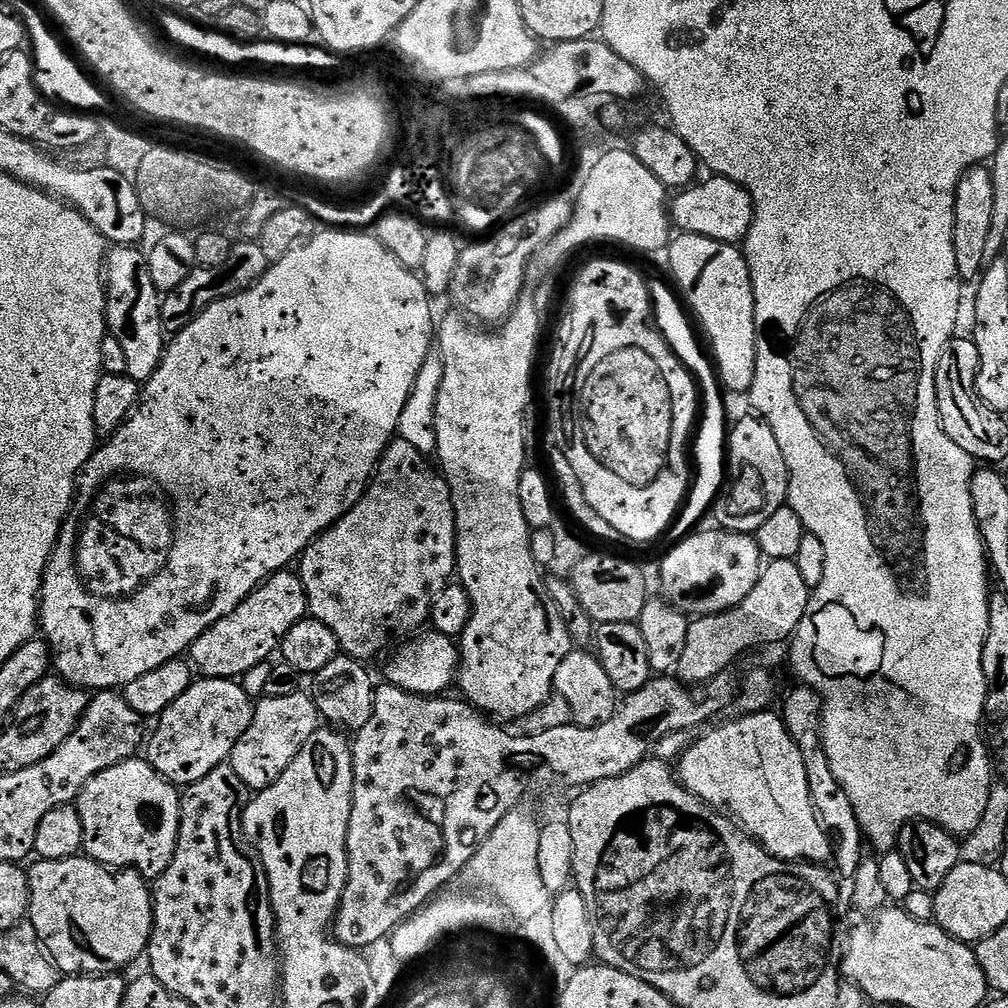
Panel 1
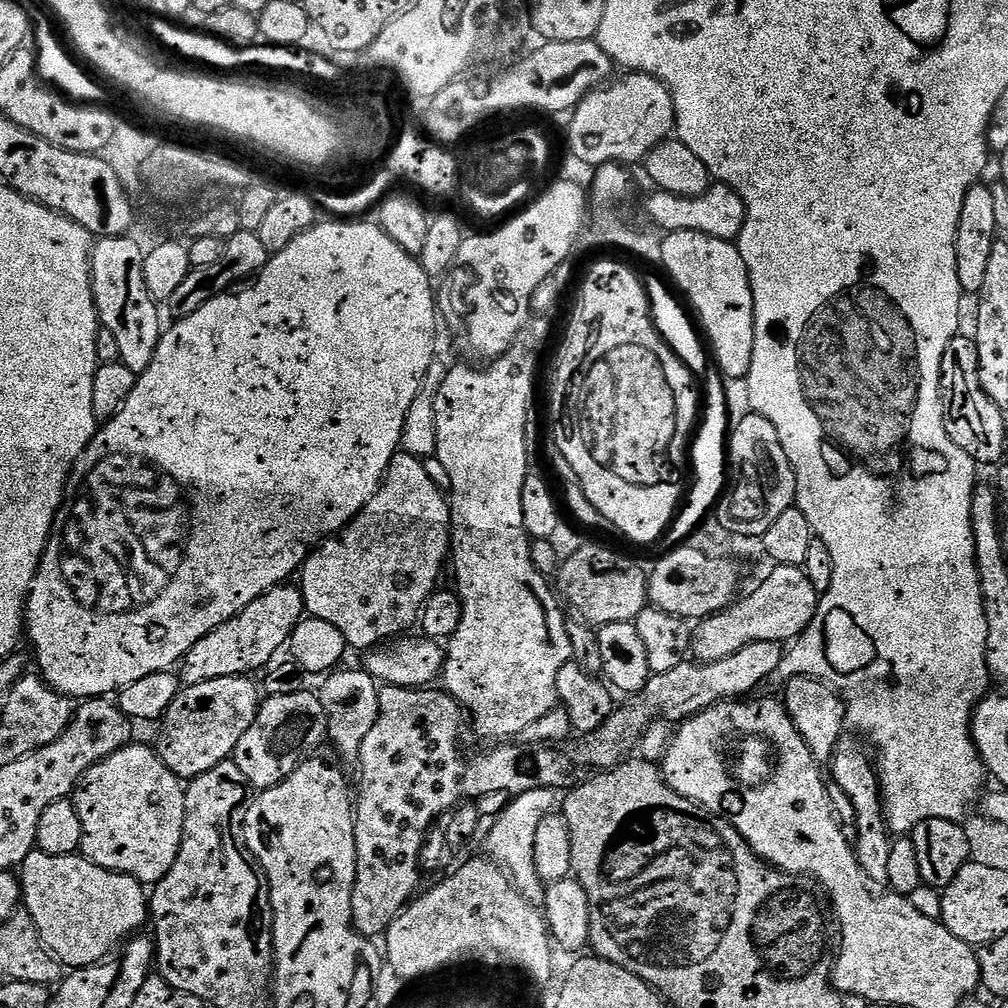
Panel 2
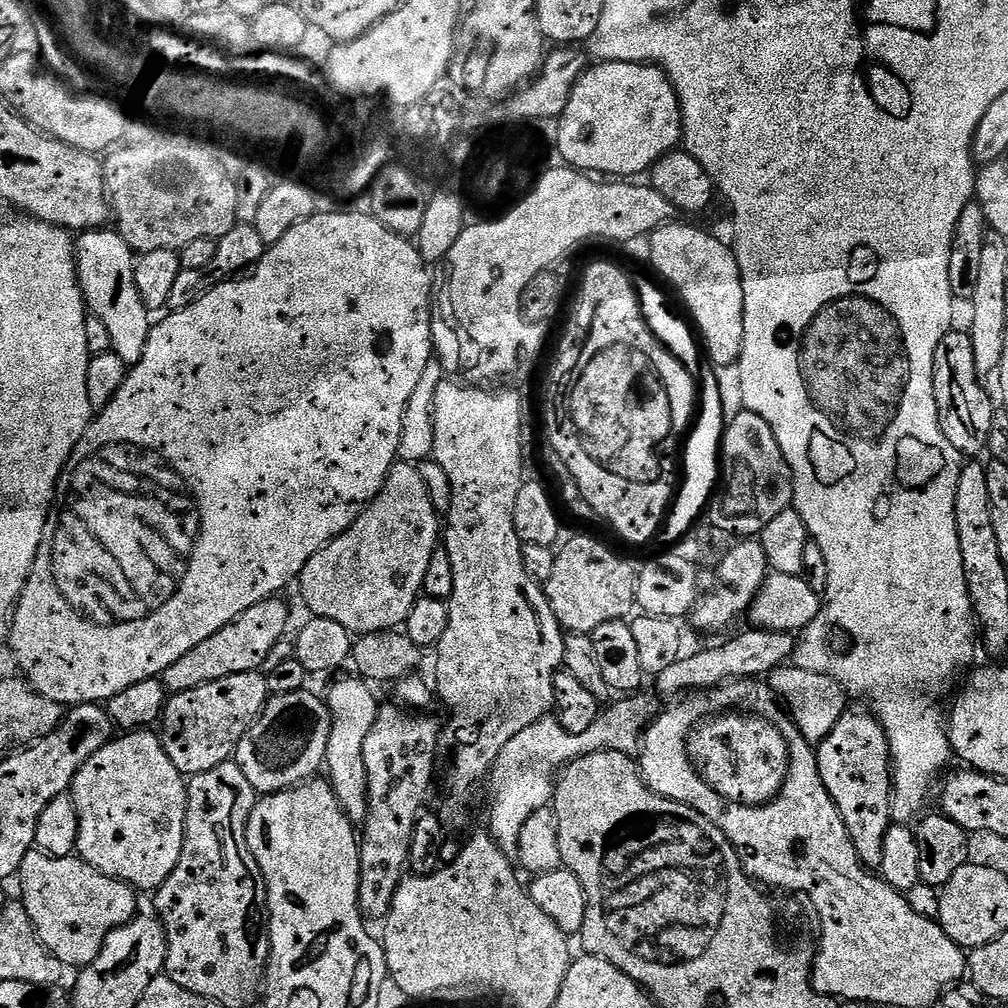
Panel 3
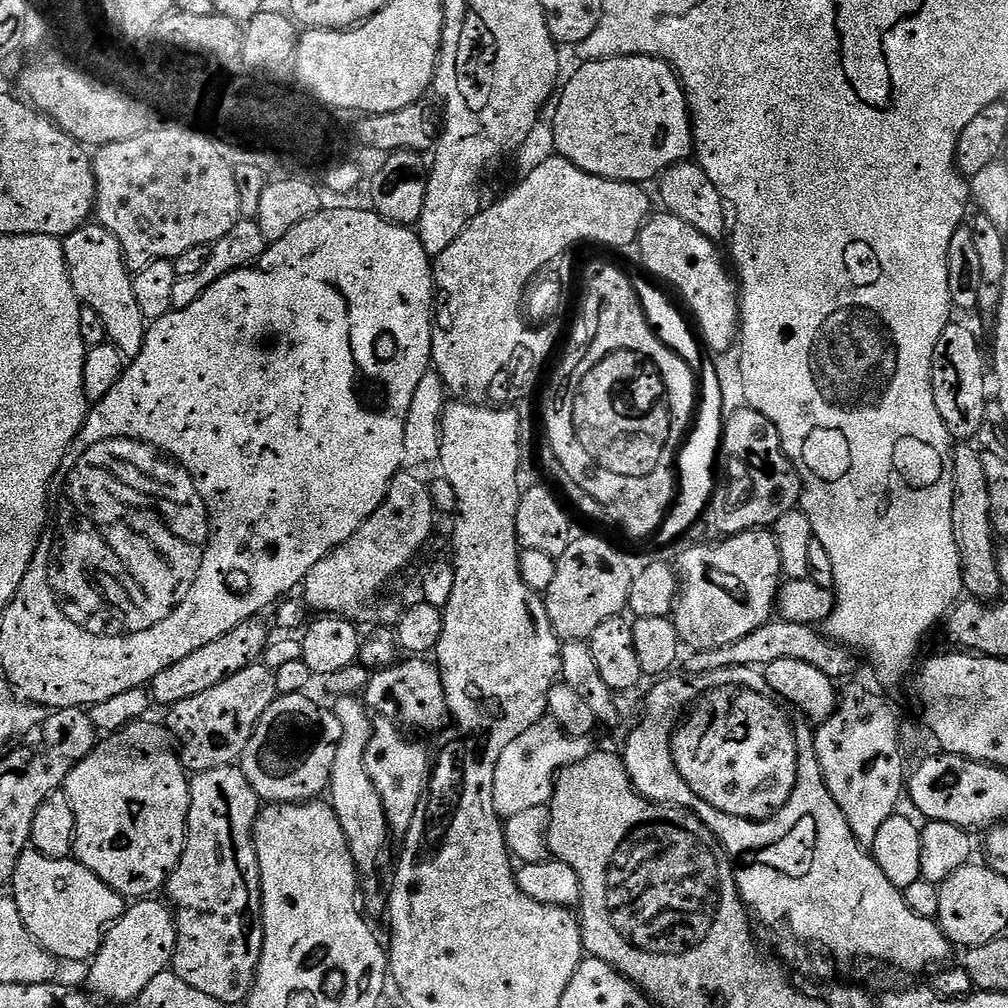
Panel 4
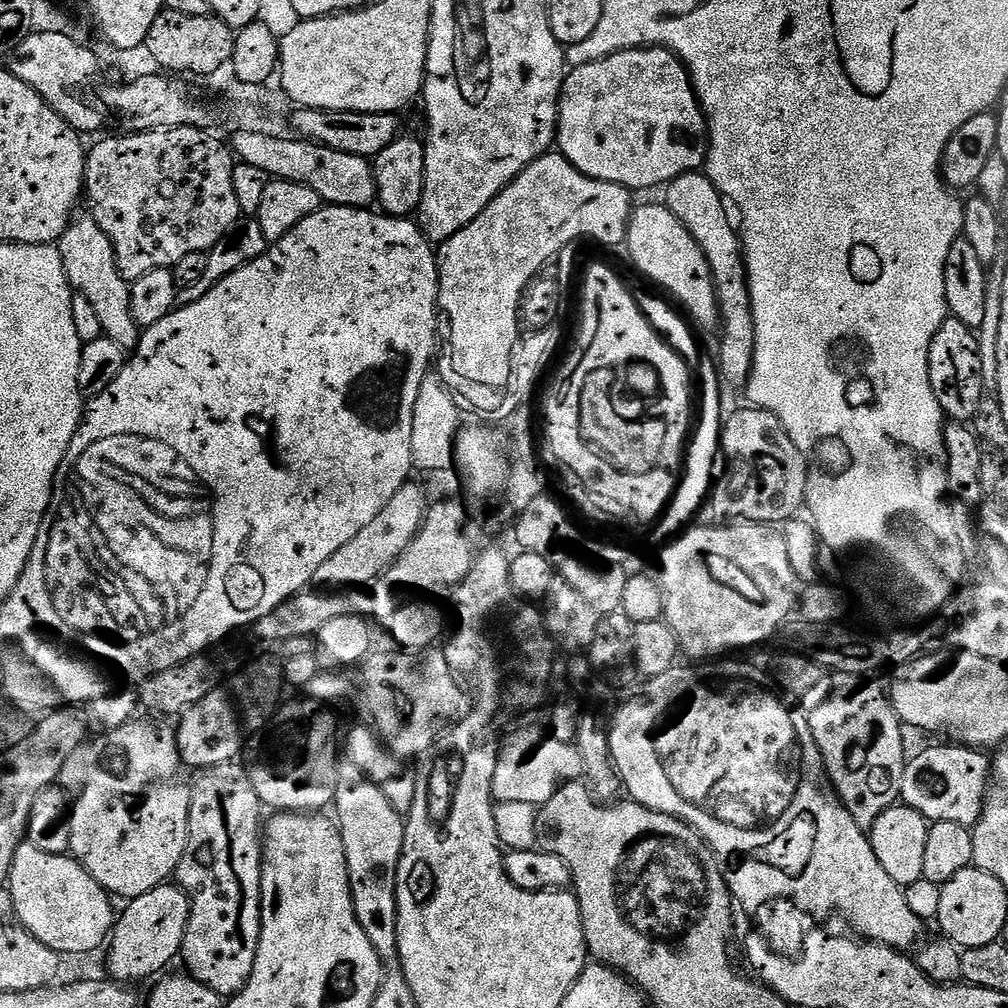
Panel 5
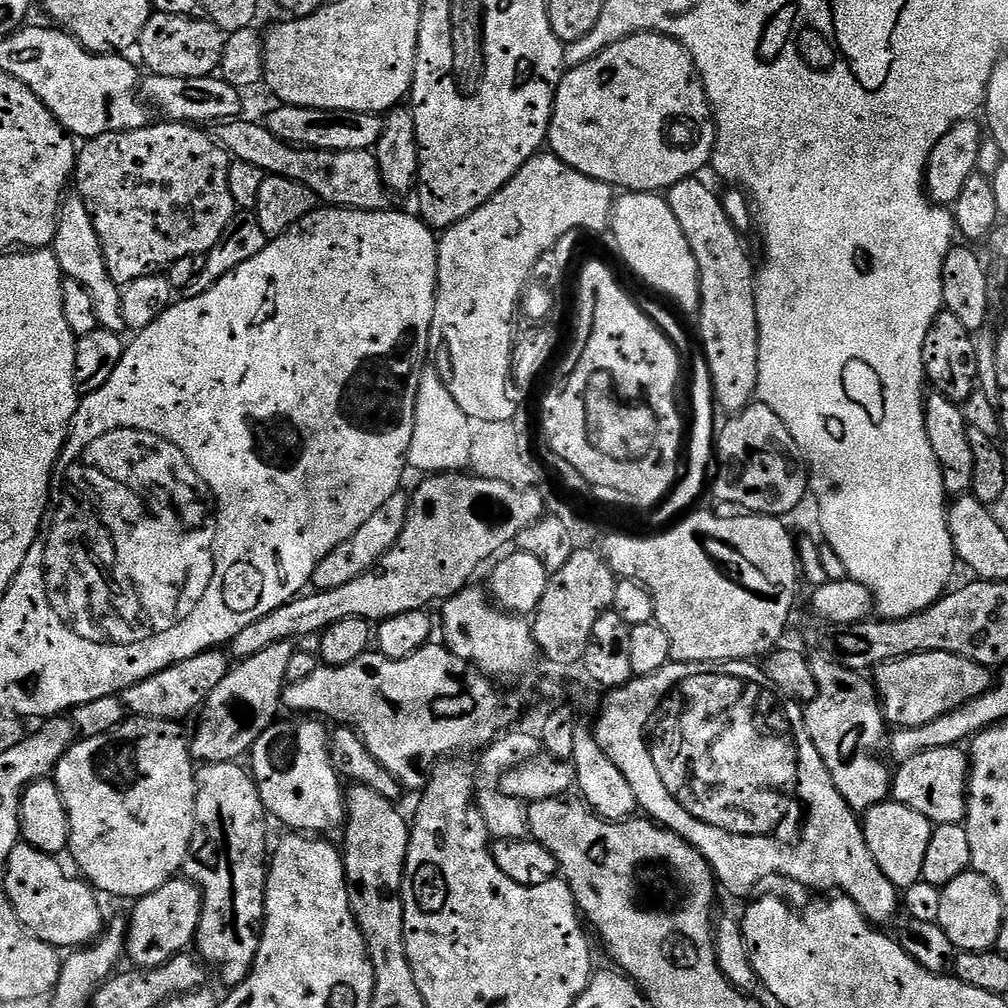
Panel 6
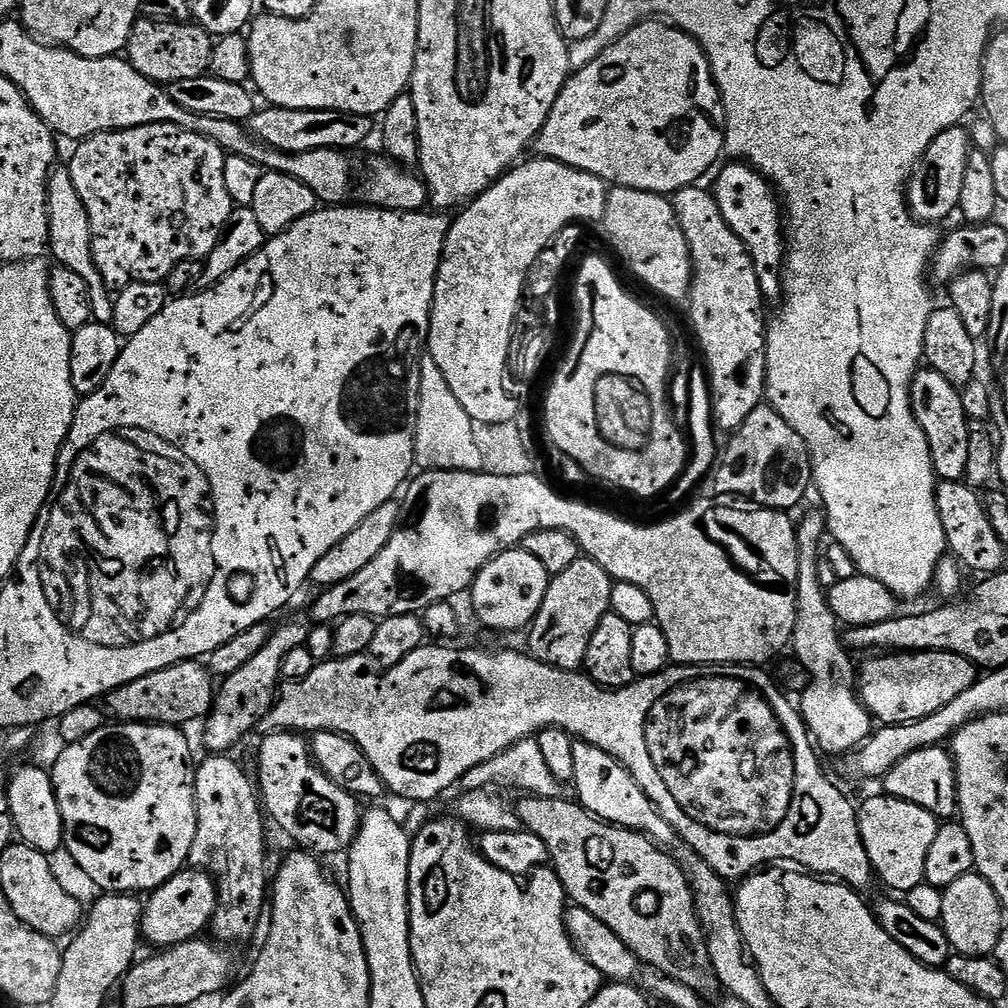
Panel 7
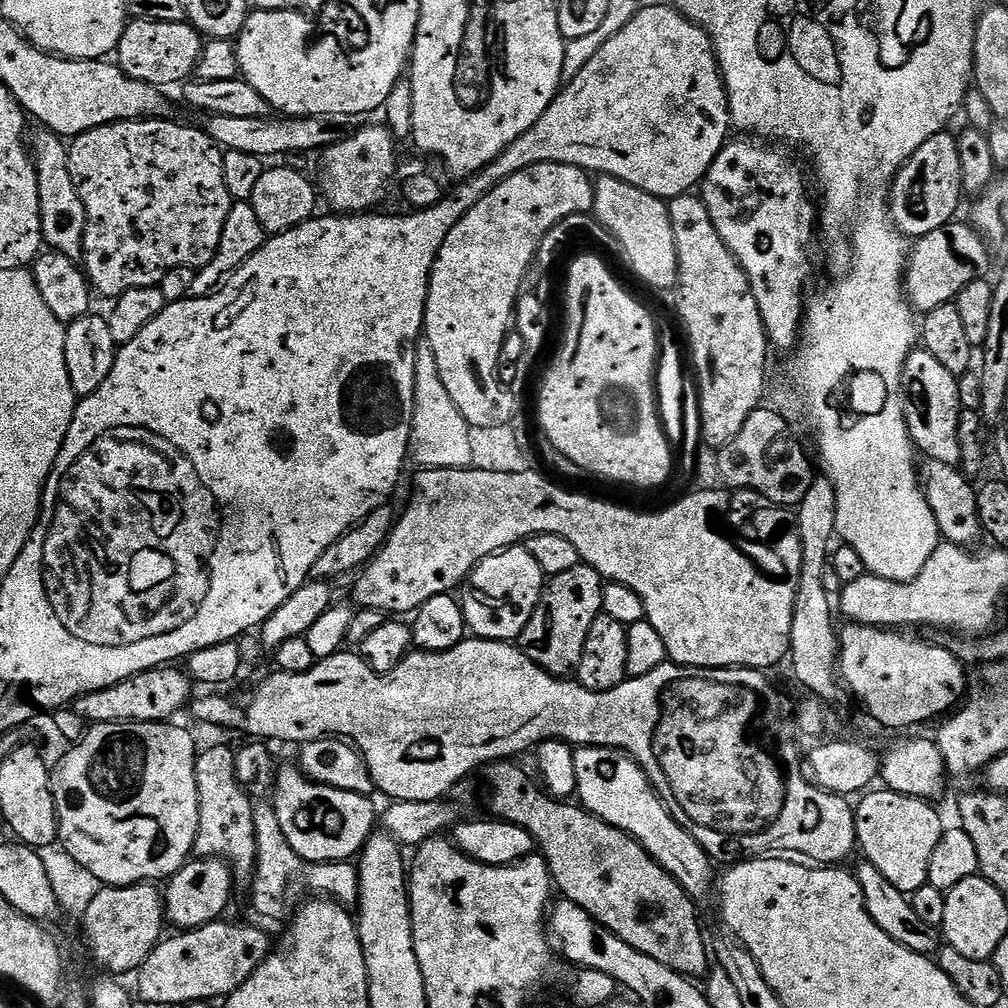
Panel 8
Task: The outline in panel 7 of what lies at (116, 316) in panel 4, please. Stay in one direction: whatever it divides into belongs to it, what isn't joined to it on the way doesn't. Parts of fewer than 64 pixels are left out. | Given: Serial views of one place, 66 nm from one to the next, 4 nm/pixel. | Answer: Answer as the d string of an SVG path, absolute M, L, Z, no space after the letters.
M67 170L53 171L48 181L48 248L59 267L74 270L74 274L79 274L86 281L86 286L90 286L93 321L111 324L113 297L94 262L90 218L86 214L86 206L82 206L82 198L78 198L78 190L74 190L74 182Z

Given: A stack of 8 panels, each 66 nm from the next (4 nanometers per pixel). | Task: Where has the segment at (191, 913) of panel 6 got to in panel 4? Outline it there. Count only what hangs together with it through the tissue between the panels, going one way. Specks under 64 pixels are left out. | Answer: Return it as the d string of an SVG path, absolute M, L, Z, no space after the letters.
M160 898L137 899L133 903L136 905L125 907L119 920L104 933L104 940L90 964L87 985L101 1001L131 1005L158 974L169 971L176 952L176 917L163 899L156 899Z

